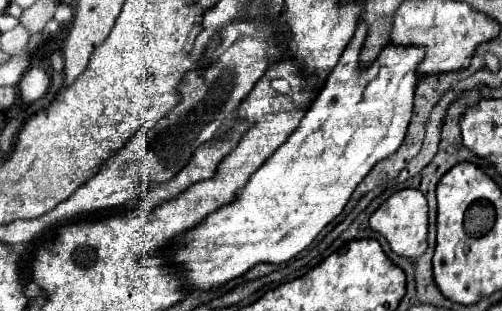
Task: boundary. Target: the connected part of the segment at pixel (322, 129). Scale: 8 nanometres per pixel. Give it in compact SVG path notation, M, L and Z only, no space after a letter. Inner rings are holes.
M362 21L296 131L248 179L236 201L208 215L206 221L202 221L194 231L188 231L188 235L170 245L174 263L188 273L190 289L214 289L244 275L256 263L284 263L292 259L304 251L334 217L342 213L356 185L372 171L372 167L398 151L412 117L414 91L420 79L418 67L426 55L426 49L420 45L388 43L370 65L364 65L360 61L360 53L366 35L368 23Z

